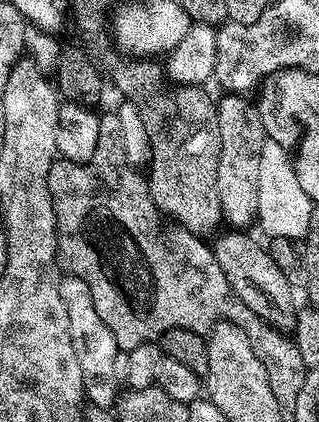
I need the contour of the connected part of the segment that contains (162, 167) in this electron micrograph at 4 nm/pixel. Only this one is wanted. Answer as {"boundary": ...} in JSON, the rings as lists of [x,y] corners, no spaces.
{"boundary":[[[118,59],[111,64],[110,83],[112,80],[119,87],[124,101],[137,106],[141,122],[145,122],[145,134],[149,134],[151,176],[149,172],[147,193],[168,221],[189,230],[195,236],[210,237],[216,231],[214,228],[224,223],[221,198],[217,198],[217,158],[221,154],[221,130],[217,122],[216,101],[213,96],[211,100],[210,94],[206,92],[208,89],[203,86],[169,86],[164,69],[160,65],[158,68],[154,59]]]}

